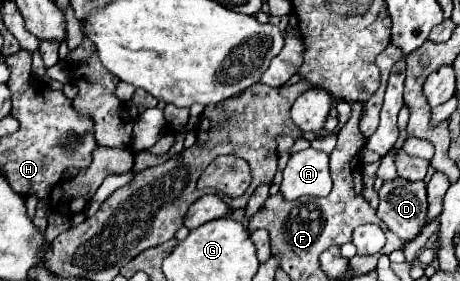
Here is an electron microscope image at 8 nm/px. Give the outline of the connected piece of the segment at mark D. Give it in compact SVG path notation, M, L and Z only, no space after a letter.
M401 177L385 181L379 189L377 215L401 239L415 239L427 217L427 191L423 181L405 181Z

